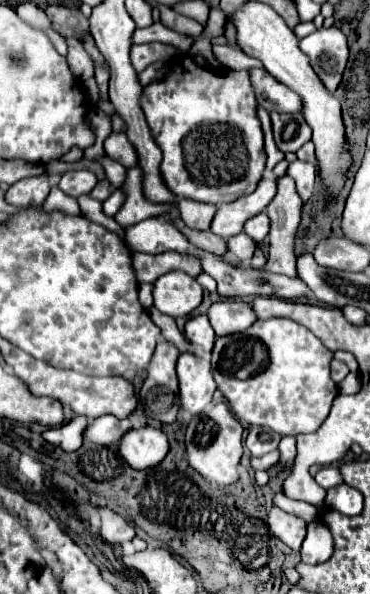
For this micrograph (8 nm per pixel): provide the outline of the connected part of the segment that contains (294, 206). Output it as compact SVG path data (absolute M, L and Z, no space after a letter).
M289 175L277 179L277 195L267 207L267 215L271 219L271 231L268 233L269 256L265 271L281 273L287 277L295 277L295 251L293 251L293 235L297 233L301 221L303 201L295 191L295 183Z

